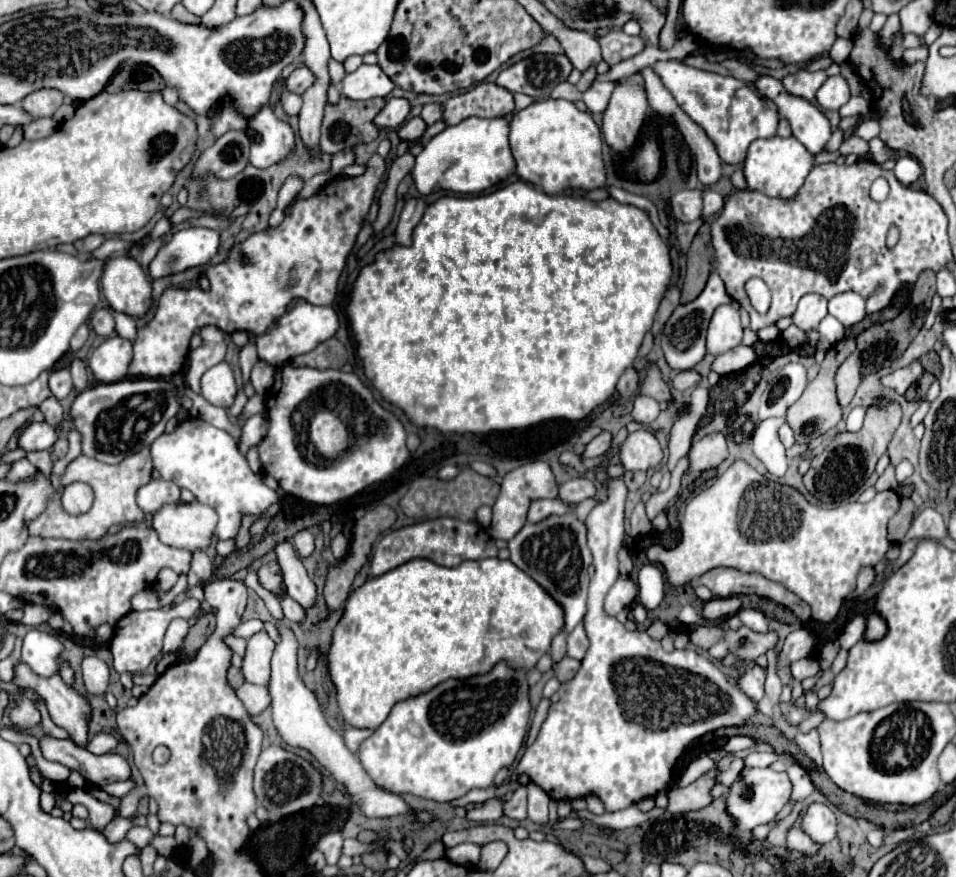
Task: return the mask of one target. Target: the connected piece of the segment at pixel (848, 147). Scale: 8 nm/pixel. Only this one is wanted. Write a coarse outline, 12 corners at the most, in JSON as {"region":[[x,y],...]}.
{"region":[[848,137],[842,155],[868,155],[868,141],[860,137]]}

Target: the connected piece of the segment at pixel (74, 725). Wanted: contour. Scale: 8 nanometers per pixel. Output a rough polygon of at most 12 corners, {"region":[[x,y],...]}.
{"region":[[18,663],[14,683],[46,701],[52,721],[88,745],[92,707],[60,675],[40,679]]}

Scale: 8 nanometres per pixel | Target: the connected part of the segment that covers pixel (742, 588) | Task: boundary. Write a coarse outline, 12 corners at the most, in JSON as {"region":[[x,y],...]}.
{"region":[[718,567],[694,581],[714,597],[768,597],[798,619],[810,605],[758,573]]}

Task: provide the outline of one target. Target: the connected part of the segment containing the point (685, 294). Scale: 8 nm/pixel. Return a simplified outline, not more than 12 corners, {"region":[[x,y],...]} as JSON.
{"region":[[710,225],[688,251],[682,303],[694,301],[712,269]]}

